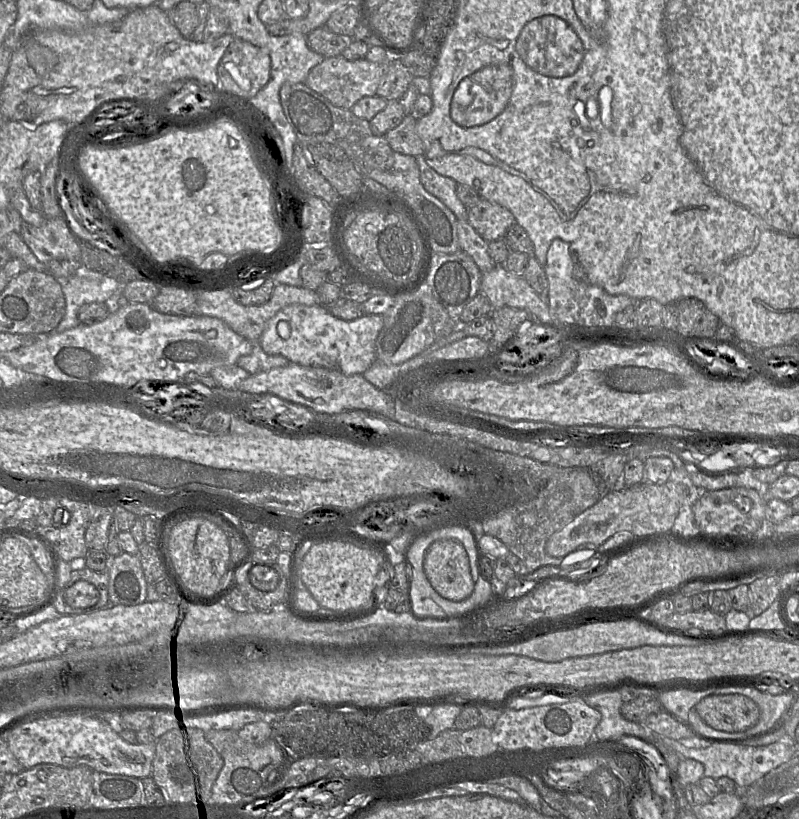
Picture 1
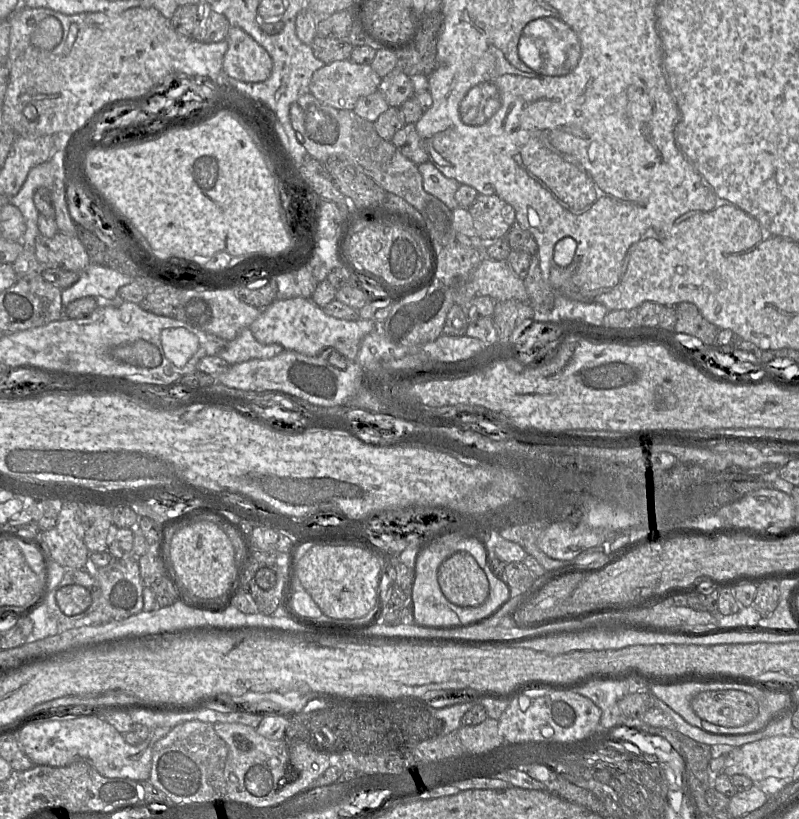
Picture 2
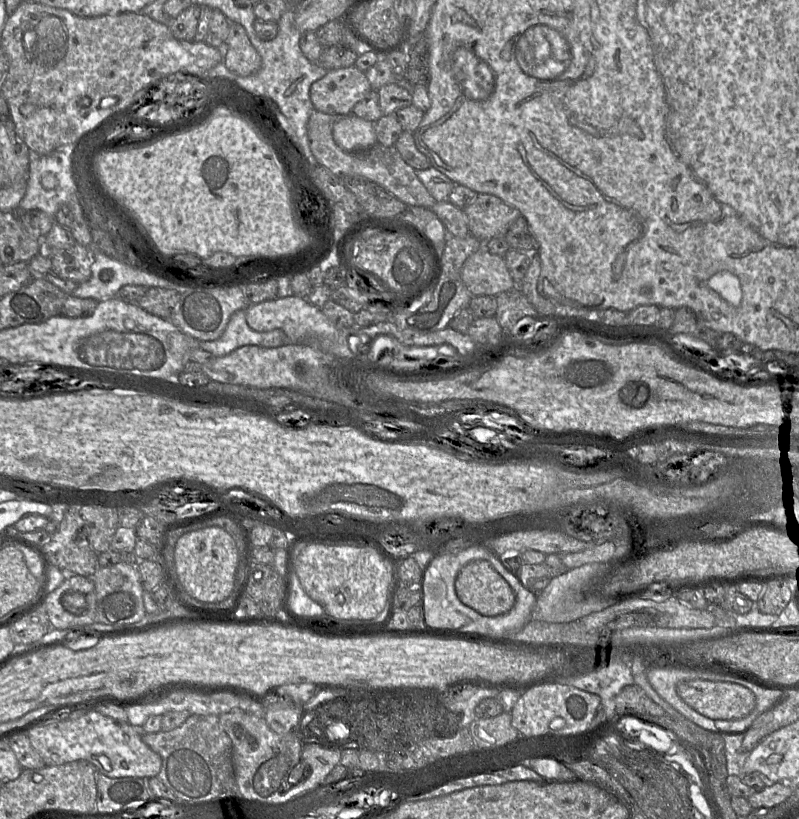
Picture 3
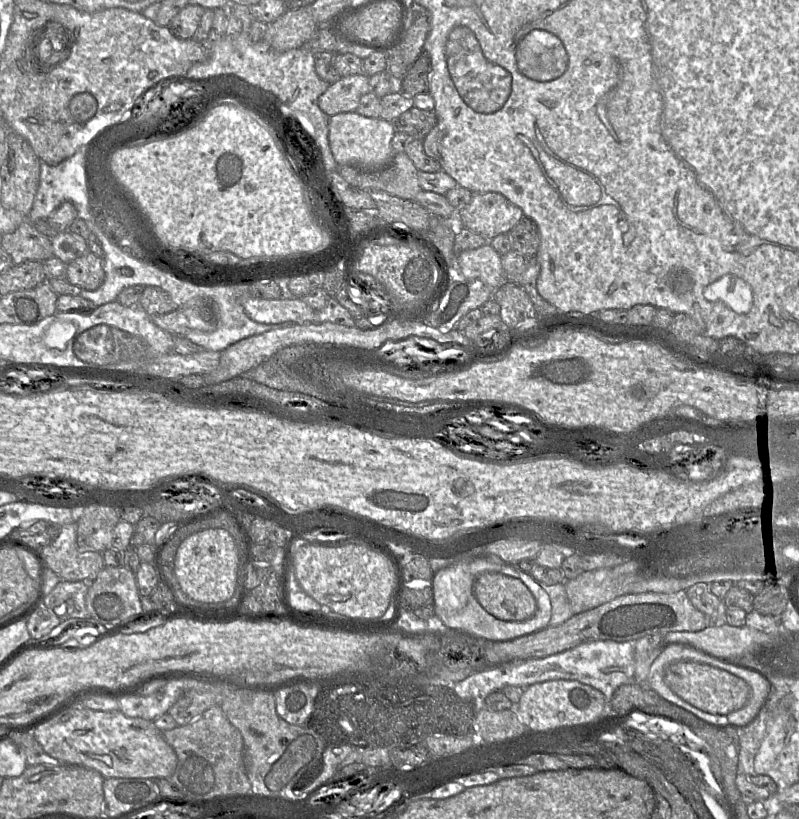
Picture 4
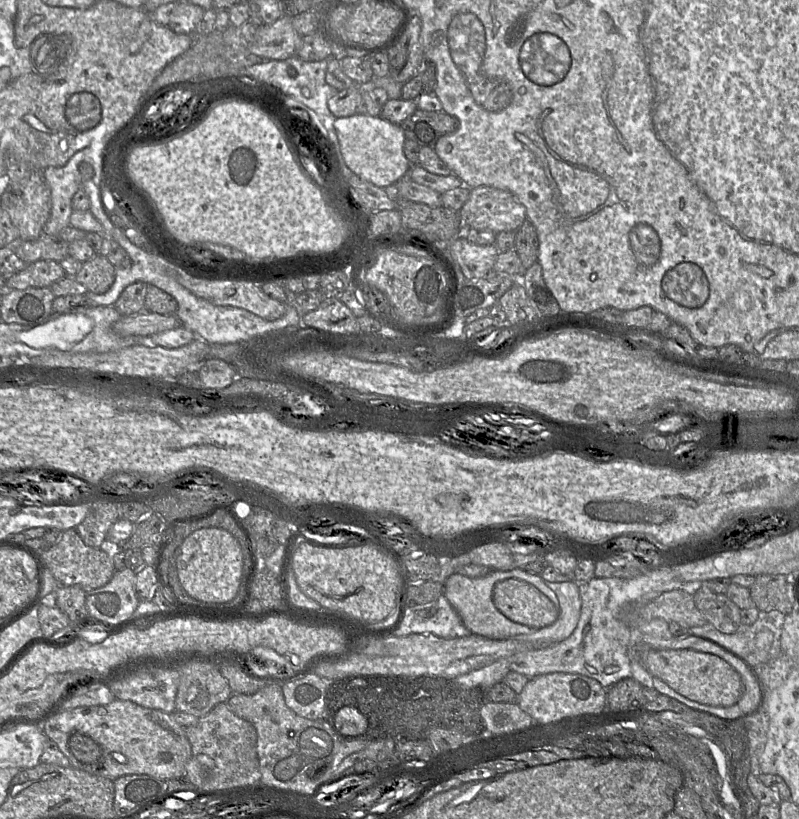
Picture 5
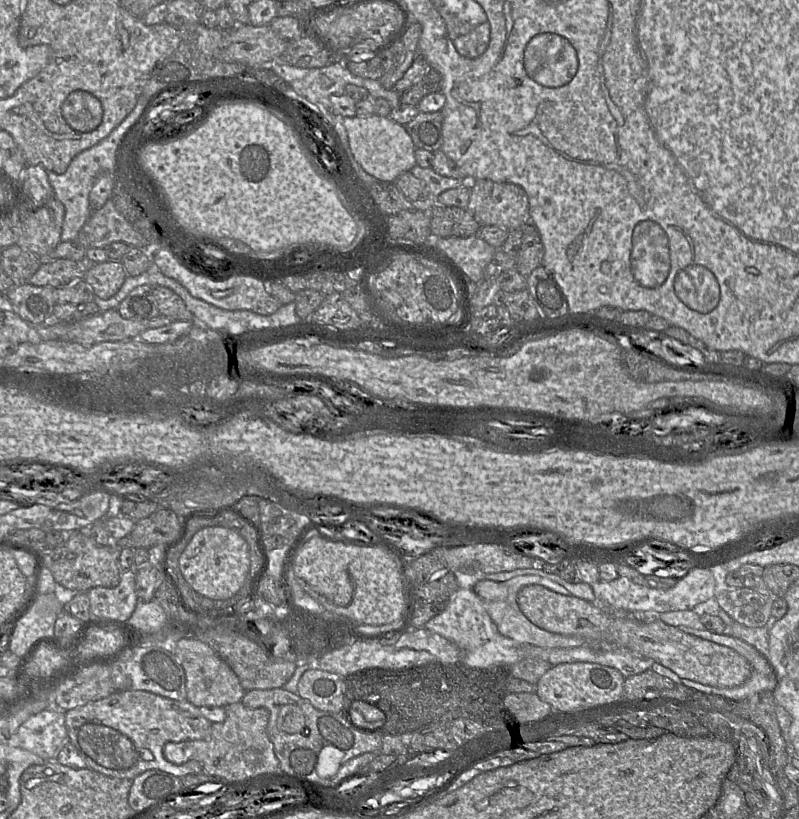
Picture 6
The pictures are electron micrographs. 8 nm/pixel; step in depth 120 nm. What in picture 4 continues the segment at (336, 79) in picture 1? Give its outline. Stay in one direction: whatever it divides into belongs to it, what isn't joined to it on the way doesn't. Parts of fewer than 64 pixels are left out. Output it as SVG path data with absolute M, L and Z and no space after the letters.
M357 74L341 77L319 97L320 109L329 117L355 112L360 98L369 92L369 76Z

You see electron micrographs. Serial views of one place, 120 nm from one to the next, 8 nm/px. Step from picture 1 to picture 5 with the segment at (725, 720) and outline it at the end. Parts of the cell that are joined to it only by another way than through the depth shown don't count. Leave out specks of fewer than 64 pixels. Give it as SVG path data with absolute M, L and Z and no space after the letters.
M637 646L637 660L653 676L689 700L700 704L729 707L736 704L744 692L738 672L720 657L691 649L654 649Z

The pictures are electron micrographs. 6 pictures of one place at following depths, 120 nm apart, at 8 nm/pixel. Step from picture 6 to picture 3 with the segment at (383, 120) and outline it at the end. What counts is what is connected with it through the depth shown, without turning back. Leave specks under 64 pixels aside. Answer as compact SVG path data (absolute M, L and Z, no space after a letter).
M349 114L335 122L332 136L335 143L343 150L365 151L378 142L374 124Z

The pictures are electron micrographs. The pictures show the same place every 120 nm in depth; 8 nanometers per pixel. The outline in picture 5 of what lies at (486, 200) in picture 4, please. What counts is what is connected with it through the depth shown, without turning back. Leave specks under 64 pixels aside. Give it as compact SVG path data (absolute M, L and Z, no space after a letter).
M479 186L470 189L470 196L459 211L464 228L515 232L526 220L526 207L509 191L491 186Z

